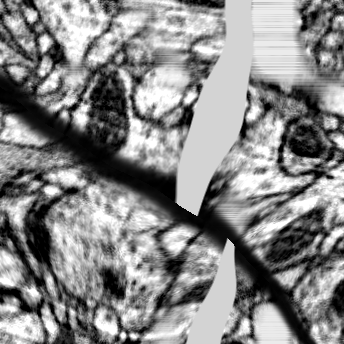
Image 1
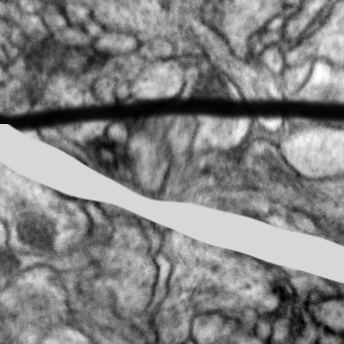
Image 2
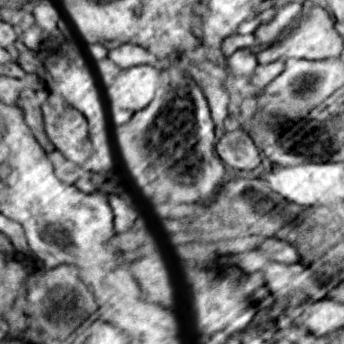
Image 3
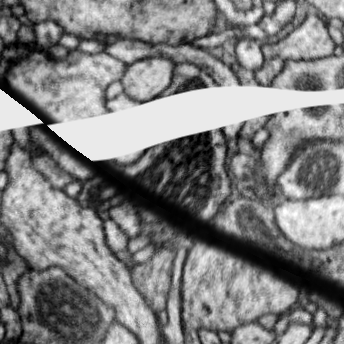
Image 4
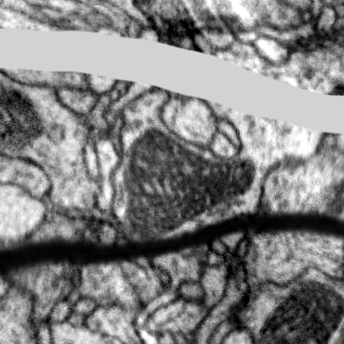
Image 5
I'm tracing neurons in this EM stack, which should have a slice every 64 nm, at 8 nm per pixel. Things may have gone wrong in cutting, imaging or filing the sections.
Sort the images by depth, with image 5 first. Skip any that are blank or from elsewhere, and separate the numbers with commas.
5, 4, 3, 2, 1

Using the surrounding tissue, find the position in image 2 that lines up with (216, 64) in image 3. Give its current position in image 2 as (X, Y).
(245, 62)

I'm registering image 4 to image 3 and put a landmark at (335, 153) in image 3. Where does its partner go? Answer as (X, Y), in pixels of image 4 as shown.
(338, 184)

